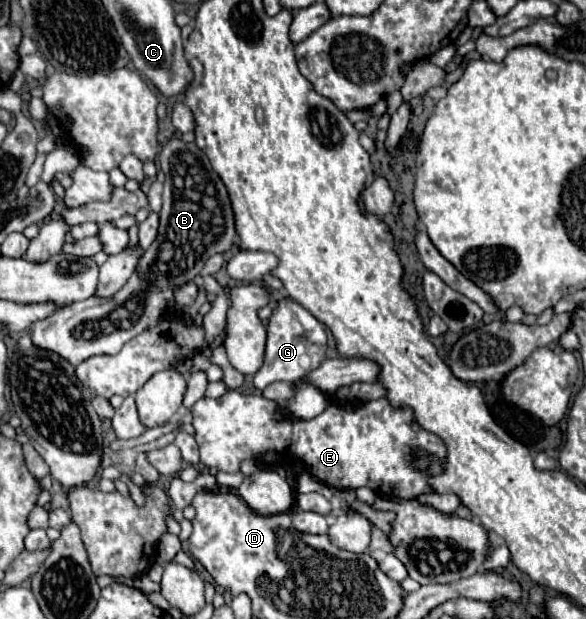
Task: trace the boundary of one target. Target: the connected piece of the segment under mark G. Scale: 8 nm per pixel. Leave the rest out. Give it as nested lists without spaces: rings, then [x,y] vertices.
[[[283,297],[277,301],[277,307],[273,309],[273,315],[269,317],[267,325],[267,349],[265,349],[265,363],[255,373],[253,385],[255,389],[265,389],[271,383],[277,381],[299,381],[309,371],[319,367],[319,363],[325,359],[327,351],[327,333],[325,325],[315,319],[303,305],[297,301]]]

